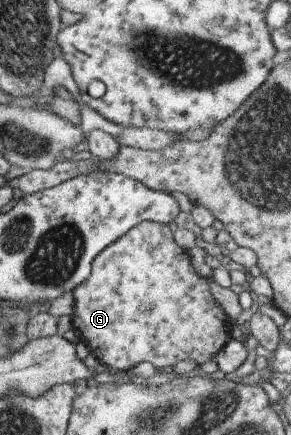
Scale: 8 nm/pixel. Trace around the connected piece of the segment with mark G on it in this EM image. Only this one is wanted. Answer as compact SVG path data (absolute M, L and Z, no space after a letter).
M141 221L137 225L133 225L127 233L123 233L122 237L115 239L113 243L107 245L100 253L97 253L90 264L90 273L87 279L83 283L79 283L72 293L73 299L73 313L71 313L71 329L75 333L78 341L83 343L89 349L89 353L93 355L100 363L100 367L106 369L107 367L117 369L119 371L126 371L137 364L145 362L150 363L155 367L155 371L159 368L173 367L176 363L183 360L190 360L195 364L195 371L198 370L199 365L209 361L211 357L214 357L225 343L231 339L231 324L225 317L225 313L219 309L219 305L214 301L214 298L209 292L209 285L207 281L197 275L191 267L191 259L187 250L181 249L177 243L175 243L171 231L169 231L167 225L151 221Z

